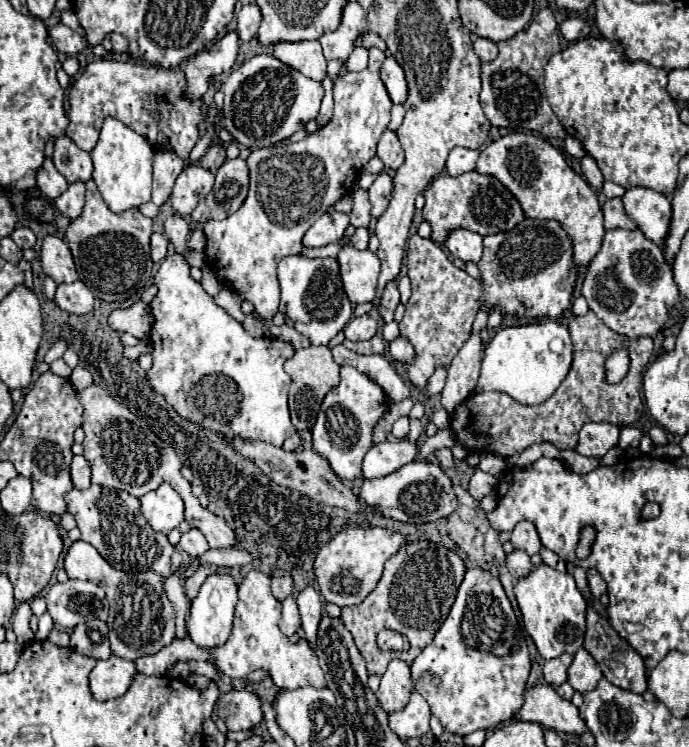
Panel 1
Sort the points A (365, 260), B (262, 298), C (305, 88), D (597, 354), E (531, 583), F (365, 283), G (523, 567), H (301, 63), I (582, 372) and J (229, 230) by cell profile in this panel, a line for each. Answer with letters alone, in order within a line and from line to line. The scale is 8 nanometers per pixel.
A F
B J
C
D I
E
G
H

